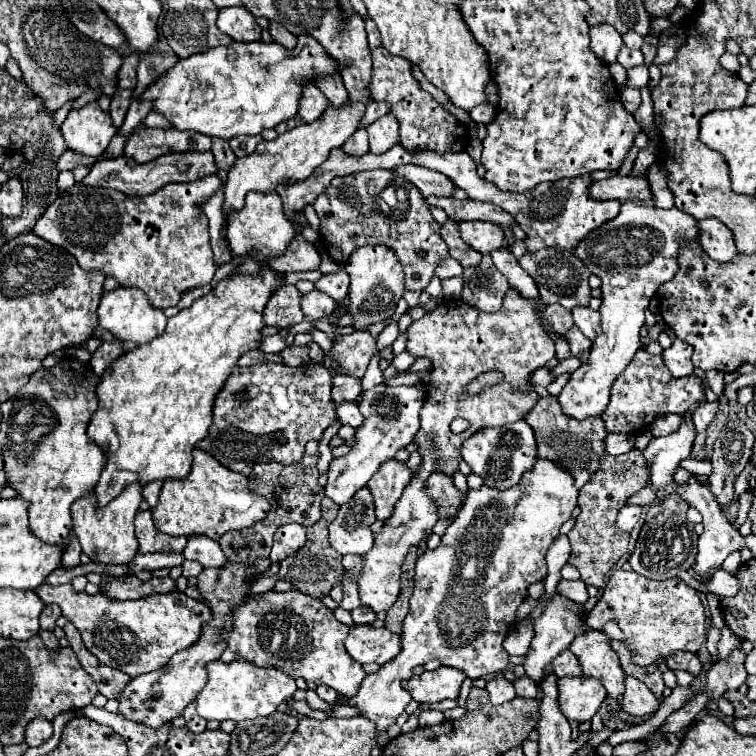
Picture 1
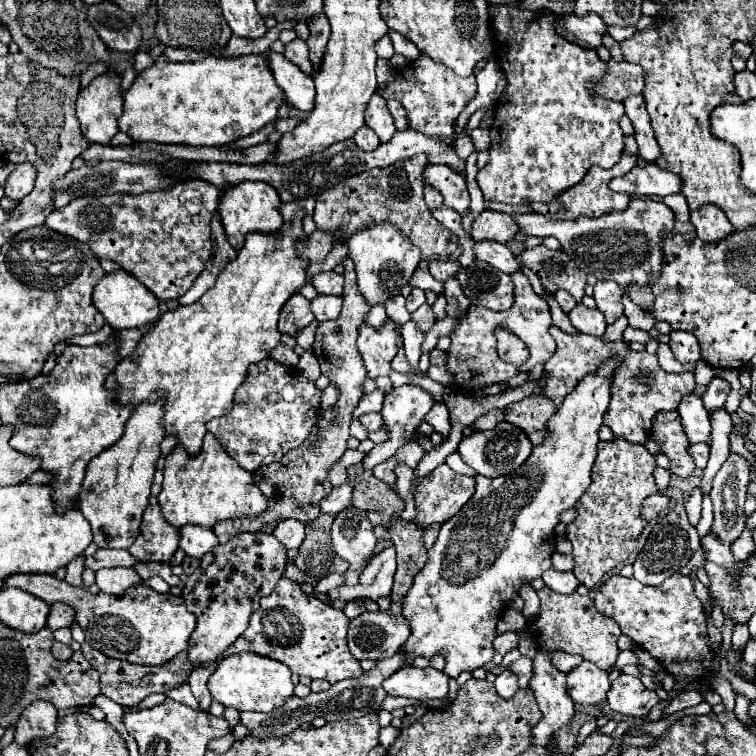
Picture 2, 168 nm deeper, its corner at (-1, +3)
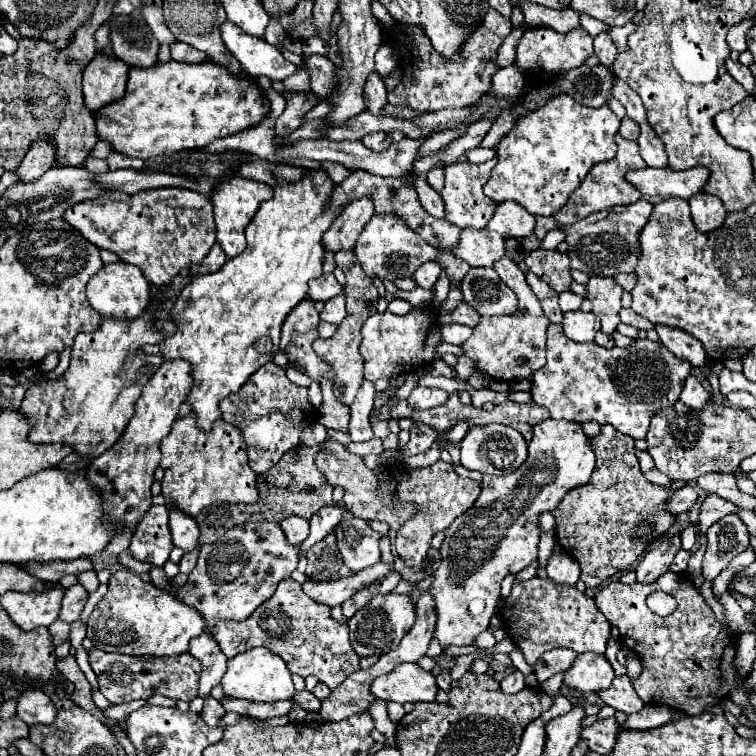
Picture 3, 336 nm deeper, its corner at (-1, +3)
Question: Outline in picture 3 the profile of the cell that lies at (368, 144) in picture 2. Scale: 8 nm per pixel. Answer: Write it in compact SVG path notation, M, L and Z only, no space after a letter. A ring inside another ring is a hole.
M371 133L363 137L363 145L369 147L371 151L385 151L393 143L389 133Z

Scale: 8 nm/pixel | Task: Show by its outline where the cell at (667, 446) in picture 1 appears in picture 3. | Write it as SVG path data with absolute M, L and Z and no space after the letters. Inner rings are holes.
M689 375L685 385L683 385L683 391L681 391L679 399L683 403L687 403L689 407L693 407L693 409L701 409L707 403L709 397L711 397L709 389L695 375Z

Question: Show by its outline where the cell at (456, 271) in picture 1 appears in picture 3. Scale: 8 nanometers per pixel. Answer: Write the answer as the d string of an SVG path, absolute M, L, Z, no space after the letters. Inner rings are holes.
M427 261L423 263L415 273L413 273L413 281L417 287L423 287L423 289L431 289L437 281L441 273L441 267L435 263L435 261Z

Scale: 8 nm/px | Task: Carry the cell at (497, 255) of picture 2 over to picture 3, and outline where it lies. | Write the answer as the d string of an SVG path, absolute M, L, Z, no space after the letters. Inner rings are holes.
M461 229L459 243L447 249L455 257L465 259L471 267L493 267L505 255L505 239L487 229Z

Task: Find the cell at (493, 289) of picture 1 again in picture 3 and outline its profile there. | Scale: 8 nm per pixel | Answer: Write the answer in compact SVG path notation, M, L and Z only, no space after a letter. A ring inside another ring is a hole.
M471 267L461 287L465 301L479 315L513 315L517 311L517 295L491 267Z

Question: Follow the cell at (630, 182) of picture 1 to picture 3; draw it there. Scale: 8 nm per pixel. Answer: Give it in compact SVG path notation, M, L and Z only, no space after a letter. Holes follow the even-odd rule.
M645 167L639 171L629 171L625 179L647 197L661 195L661 197L689 199L691 195L699 193L705 187L709 171L707 167L693 167L685 171L675 171L671 167L665 169Z

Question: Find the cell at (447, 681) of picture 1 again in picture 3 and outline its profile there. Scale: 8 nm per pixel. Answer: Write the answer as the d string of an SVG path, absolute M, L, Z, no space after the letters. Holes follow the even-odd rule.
M401 663L395 671L377 677L371 683L371 693L383 701L395 703L435 701L437 683L435 677L423 671L417 663Z

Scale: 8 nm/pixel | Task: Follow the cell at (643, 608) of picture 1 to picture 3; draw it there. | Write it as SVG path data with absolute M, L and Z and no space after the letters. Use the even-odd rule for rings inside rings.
M667 571L649 585L611 581L595 595L595 603L605 619L619 627L623 643L643 663L641 675L633 679L633 687L643 703L667 705L685 715L701 715L705 707L717 705L735 687L743 685L735 665L737 643L723 631L715 613L687 575ZM653 591L665 591L675 597L677 609L667 617L651 613L645 597Z

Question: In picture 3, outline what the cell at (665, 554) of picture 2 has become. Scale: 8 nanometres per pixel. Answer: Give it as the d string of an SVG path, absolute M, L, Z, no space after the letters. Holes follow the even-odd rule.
M665 535L661 537L661 543L645 553L641 563L637 565L637 581L639 583L653 583L663 573L669 571L669 565L673 563L677 551L681 549L681 537L679 535Z

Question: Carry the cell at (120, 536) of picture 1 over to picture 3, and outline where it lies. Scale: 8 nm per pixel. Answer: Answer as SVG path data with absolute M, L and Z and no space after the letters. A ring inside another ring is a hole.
M185 359L163 361L163 365L143 387L141 397L135 403L135 413L129 419L121 439L107 453L95 457L87 469L89 481L103 493L103 507L107 511L105 519L119 525L117 531L123 531L125 527L135 529L145 511L151 507L153 473L161 461L159 443L169 435L171 425L179 415L179 407L187 399L187 391L191 391L191 383L191 363Z

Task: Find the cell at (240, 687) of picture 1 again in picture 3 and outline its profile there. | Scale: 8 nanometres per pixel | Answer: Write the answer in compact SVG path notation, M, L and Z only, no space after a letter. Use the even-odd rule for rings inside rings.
M257 647L249 649L245 653L235 655L227 663L227 673L221 679L225 695L237 697L237 699L247 699L247 701L281 701L281 699L291 699L295 693L293 681L291 681L291 671L279 659L279 655L271 653L269 649Z

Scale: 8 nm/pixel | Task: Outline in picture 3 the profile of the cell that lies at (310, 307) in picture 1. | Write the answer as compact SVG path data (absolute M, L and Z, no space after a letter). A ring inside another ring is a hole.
M337 295L333 299L329 299L325 303L325 309L321 313L321 321L327 321L327 323L341 323L345 317L345 295Z

